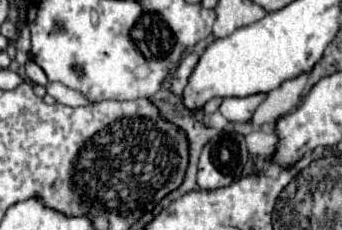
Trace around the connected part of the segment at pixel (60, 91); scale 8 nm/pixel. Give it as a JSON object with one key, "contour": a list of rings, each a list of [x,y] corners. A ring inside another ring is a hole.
{"contour":[[[48,83],[46,93],[50,93],[58,103],[64,103],[64,105],[88,105],[90,103],[86,101],[86,97],[82,97],[80,93],[74,93],[72,89],[64,87],[62,83]]]}

